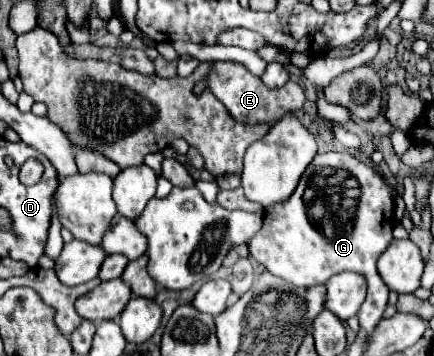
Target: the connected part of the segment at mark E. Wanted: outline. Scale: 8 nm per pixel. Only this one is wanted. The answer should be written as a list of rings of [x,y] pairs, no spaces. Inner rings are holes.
[[[216,61],[210,73],[210,79],[206,79],[208,89],[224,103],[224,107],[228,109],[228,113],[242,123],[276,123],[284,113],[288,111],[300,111],[306,97],[304,97],[304,89],[294,83],[288,81],[282,89],[268,89],[260,77],[252,75],[242,63],[234,63],[234,61]]]

